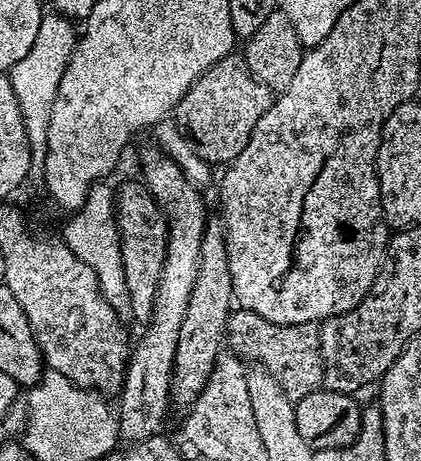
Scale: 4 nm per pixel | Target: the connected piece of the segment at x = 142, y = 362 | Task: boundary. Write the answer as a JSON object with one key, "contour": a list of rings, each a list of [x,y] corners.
{"contour":[[[153,147],[144,153],[144,177],[143,184],[151,193],[157,205],[164,210],[168,219],[168,246],[166,247],[166,259],[158,279],[158,291],[154,299],[152,317],[143,326],[144,334],[140,342],[135,342],[130,356],[126,362],[124,371],[124,387],[118,394],[118,424],[120,427],[119,440],[124,443],[145,441],[157,436],[164,425],[164,416],[170,410],[170,394],[172,391],[172,364],[174,363],[174,351],[178,347],[178,331],[182,331],[182,319],[186,319],[186,303],[190,303],[190,291],[194,291],[194,275],[198,275],[198,255],[202,251],[202,235],[204,234],[204,201],[200,198],[201,190],[189,181],[188,176],[180,170],[180,166],[159,148]]]}

